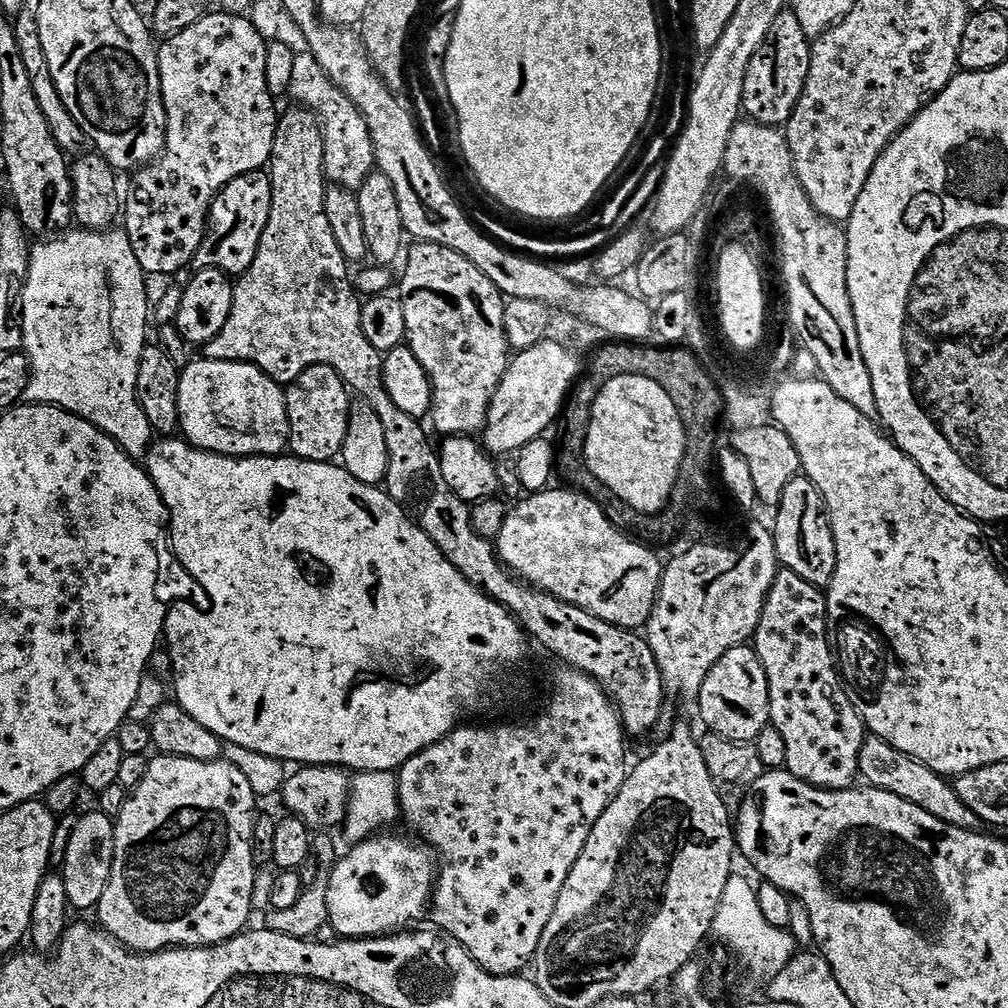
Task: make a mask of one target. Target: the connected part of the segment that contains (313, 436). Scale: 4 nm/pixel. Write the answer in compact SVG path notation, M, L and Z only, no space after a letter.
M329 364L310 366L287 385L288 431L286 439L292 443L291 451L301 460L313 460L327 464L335 461L343 453L348 437L348 425L352 404L348 401L345 377Z

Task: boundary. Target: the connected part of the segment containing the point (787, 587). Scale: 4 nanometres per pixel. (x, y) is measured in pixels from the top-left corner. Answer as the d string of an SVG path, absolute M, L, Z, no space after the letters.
M785 567L777 571L771 587L776 590L776 604L774 608L767 604L761 612L759 625L752 636L752 648L766 670L769 723L784 738L785 765L792 776L819 788L840 791L853 787L859 777L861 750L868 731L859 703L854 702L862 696L859 681L852 678L847 684L839 669L842 660L834 650L836 632L829 615L827 595L823 589L814 587Z

